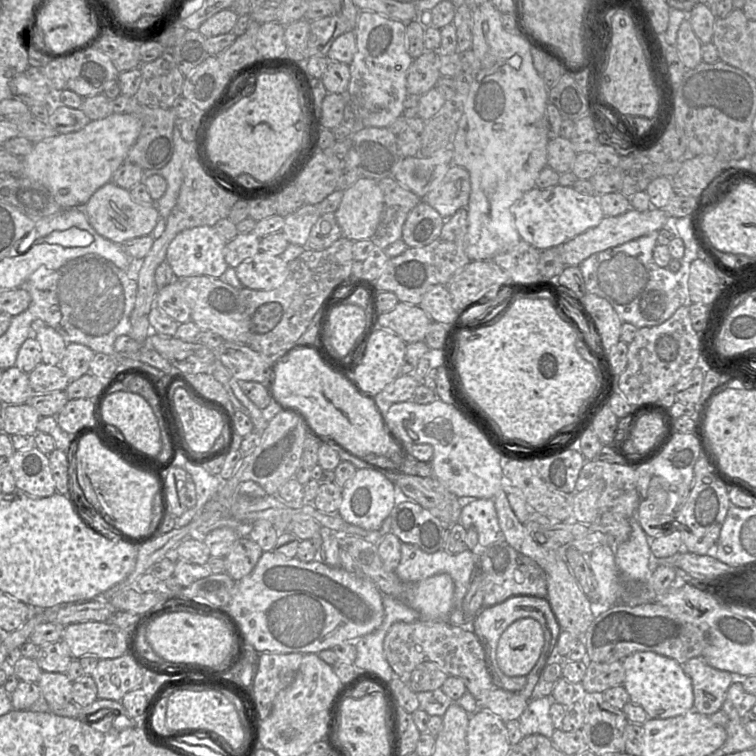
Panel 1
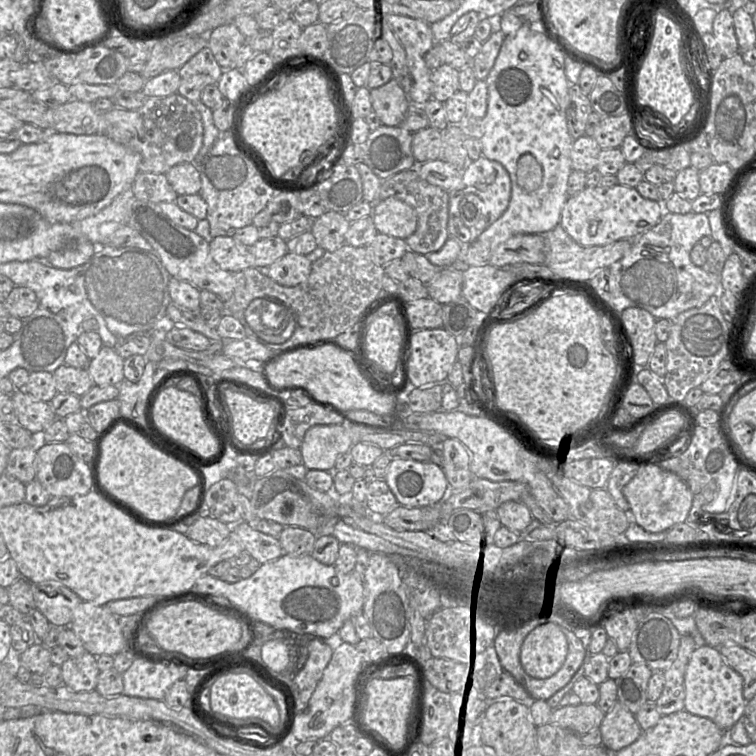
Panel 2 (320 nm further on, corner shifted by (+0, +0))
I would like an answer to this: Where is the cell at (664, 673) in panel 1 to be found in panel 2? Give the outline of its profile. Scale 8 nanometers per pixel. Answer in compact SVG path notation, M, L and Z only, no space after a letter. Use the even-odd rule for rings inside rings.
M704 644L693 652L684 684L684 710L714 721L722 731L730 729L743 716L747 703L743 694L743 678L727 664L716 648Z

